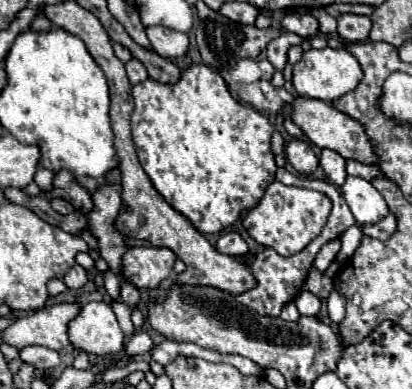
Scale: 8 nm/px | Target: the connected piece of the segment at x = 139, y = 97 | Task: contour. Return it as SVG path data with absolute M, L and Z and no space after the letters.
M193 65L193 67L189 67L187 71L181 73L181 79L175 85L163 85L163 83L157 83L153 79L147 79L143 83L137 83L133 87L133 97L135 97L135 111L133 111L133 117L131 117L131 131L133 131L133 143L135 143L135 149L137 149L139 161L141 161L143 169L145 169L145 173L151 177L155 189L165 197L165 201L171 207L175 207L179 213L183 213L185 217L189 217L191 223L201 233L219 233L225 227L233 225L241 217L243 211L249 211L253 205L257 205L257 201L263 197L265 189L275 181L277 165L275 165L275 157L271 153L273 127L271 127L269 119L265 115L261 115L259 111L255 111L253 107L235 101L231 97L229 89L227 89L227 83L221 79L221 75L215 73L215 71L211 71L207 65Z

